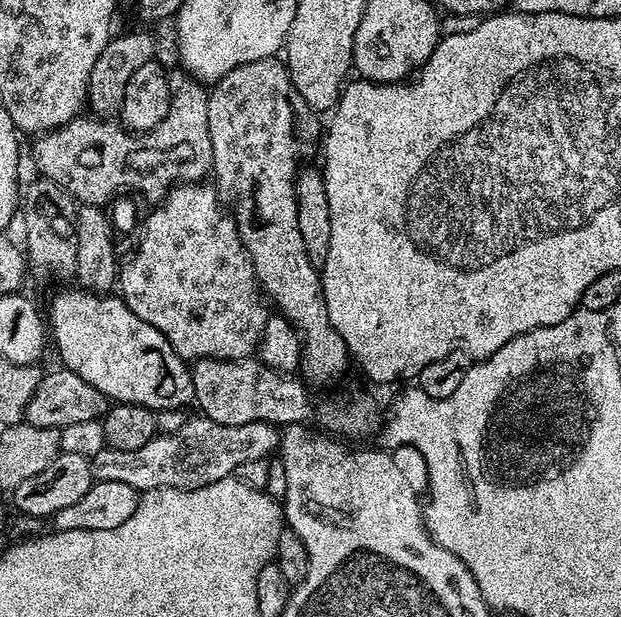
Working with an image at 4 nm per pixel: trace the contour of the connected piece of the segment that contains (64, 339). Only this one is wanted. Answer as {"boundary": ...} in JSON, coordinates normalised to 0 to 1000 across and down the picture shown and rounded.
{"boundary":[[[119,465],[121,468],[108,468],[103,475],[95,475],[82,488],[82,514],[79,507],[79,543],[85,551],[85,566],[95,571],[95,579],[106,596],[114,598],[130,611],[138,621],[148,622],[156,634],[163,634],[167,642],[185,653],[201,656],[225,656],[235,663],[293,663],[303,661],[314,648],[314,635],[311,634],[311,614],[303,587],[285,575],[285,569],[279,569],[279,562],[272,556],[272,549],[266,549],[266,543],[259,543],[259,536],[253,536],[253,530],[240,530],[240,524],[233,524],[233,517],[221,517],[221,511],[214,511],[214,504],[208,504],[208,498],[200,491],[198,483],[190,478],[161,478],[151,472],[142,472],[132,465]]]}

